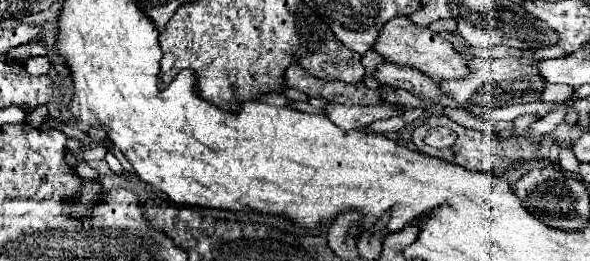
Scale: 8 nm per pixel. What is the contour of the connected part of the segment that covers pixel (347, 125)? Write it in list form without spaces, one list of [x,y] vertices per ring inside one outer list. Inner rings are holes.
[[[327,103],[323,107],[323,113],[341,129],[365,129],[369,123],[377,119],[387,119],[397,115],[393,107],[359,107],[359,105],[337,105]]]

